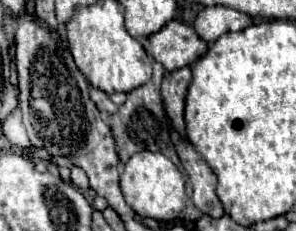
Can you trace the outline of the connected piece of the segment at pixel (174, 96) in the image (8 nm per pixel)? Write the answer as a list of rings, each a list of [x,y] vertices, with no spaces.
[[[183,67],[171,73],[165,73],[161,93],[163,93],[163,105],[167,111],[167,117],[171,121],[171,127],[185,139],[185,121],[183,121],[183,111],[185,111],[185,95],[187,87],[191,83],[191,69]]]

